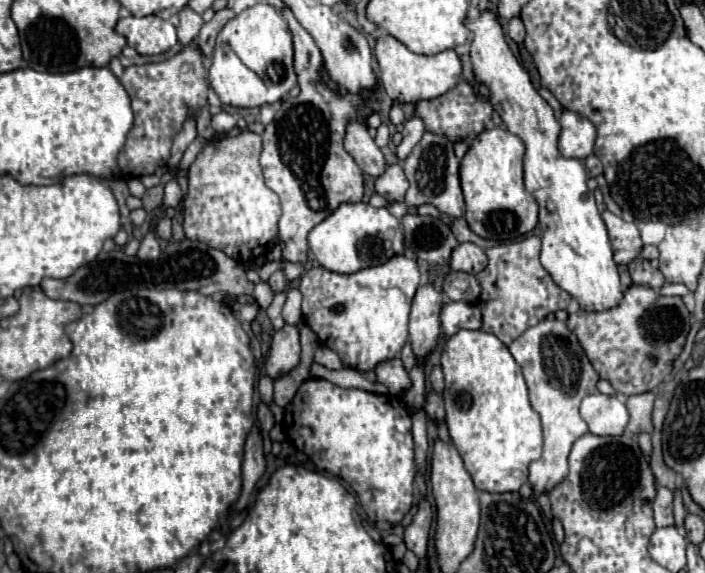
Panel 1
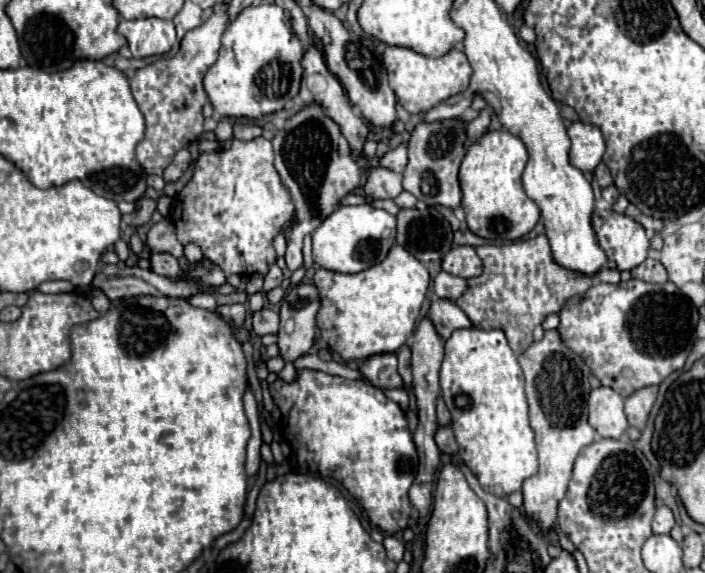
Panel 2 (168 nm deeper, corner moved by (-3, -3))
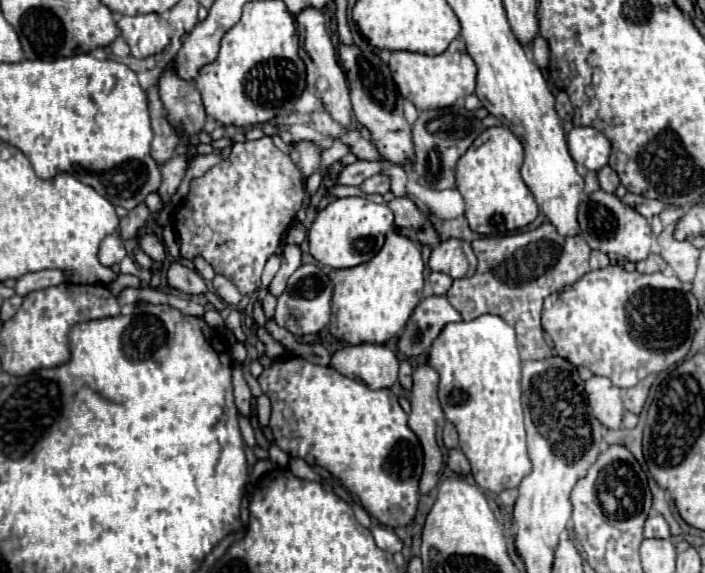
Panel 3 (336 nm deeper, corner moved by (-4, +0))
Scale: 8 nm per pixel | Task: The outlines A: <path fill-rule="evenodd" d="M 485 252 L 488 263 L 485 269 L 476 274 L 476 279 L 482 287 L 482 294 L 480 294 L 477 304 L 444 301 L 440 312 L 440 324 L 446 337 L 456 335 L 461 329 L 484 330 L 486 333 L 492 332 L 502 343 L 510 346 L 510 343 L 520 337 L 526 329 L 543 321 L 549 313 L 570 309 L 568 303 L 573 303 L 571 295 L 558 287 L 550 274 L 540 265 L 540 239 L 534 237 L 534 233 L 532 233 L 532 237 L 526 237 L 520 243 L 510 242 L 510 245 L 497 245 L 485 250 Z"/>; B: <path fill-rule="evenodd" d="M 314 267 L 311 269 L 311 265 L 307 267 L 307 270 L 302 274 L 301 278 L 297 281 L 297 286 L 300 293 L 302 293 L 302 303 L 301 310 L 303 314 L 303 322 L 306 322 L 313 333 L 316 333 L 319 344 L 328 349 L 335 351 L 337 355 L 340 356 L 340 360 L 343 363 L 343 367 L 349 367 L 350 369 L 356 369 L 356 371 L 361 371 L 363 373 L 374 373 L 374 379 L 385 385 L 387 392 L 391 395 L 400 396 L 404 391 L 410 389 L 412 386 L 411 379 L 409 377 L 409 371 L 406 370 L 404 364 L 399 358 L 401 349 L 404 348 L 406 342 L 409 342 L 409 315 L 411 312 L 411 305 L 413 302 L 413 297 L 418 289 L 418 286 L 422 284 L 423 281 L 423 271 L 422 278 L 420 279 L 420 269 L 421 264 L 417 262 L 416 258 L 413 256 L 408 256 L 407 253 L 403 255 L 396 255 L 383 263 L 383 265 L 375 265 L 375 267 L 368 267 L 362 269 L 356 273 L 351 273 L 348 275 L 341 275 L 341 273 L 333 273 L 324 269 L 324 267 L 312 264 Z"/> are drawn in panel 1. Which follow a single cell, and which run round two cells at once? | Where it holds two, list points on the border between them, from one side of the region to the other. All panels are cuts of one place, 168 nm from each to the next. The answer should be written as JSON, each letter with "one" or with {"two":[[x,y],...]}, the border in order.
{"A":{"two":[[476,304],[482,311],[482,329]]},"B":{"two":[[398,357],[396,356],[378,364],[374,372]]}}

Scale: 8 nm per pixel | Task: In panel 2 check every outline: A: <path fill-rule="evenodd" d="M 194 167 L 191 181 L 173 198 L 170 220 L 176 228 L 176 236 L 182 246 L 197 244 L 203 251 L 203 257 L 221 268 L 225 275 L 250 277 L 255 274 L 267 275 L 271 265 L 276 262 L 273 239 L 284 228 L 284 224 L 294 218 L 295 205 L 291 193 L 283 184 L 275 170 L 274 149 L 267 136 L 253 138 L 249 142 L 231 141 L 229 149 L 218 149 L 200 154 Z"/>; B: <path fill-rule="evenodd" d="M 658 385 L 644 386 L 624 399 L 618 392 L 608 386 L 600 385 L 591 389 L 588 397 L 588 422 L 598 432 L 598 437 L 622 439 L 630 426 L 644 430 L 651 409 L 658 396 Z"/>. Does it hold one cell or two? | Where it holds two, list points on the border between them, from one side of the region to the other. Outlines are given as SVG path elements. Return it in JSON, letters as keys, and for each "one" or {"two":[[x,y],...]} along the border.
{"A":"one","B":{"two":[[624,399],[623,410],[626,420],[630,425]]}}

